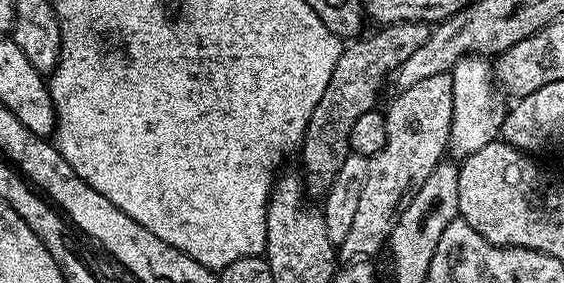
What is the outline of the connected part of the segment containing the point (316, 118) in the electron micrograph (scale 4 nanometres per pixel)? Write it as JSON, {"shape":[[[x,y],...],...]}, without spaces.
{"shape":[[[400,21],[378,28],[378,33],[370,37],[358,36],[342,48],[335,71],[331,71],[331,83],[327,83],[323,99],[315,103],[315,111],[311,111],[311,119],[305,128],[305,140],[299,146],[301,161],[305,164],[303,180],[310,198],[321,199],[329,192],[335,175],[339,175],[339,167],[343,167],[349,158],[351,127],[355,127],[359,115],[375,108],[385,81],[387,85],[391,74],[427,43],[429,30],[430,26],[424,21]]]}

